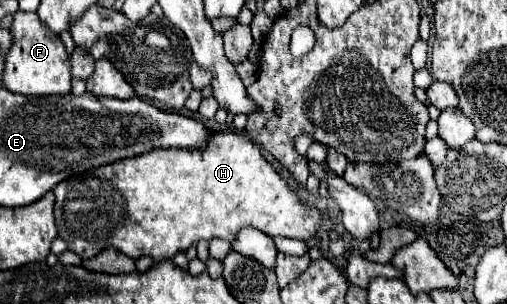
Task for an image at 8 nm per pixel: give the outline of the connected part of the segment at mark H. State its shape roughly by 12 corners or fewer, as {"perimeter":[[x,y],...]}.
{"perimeter":[[251,139],[153,149],[55,185],[69,251],[171,259],[241,227],[309,239]]}

